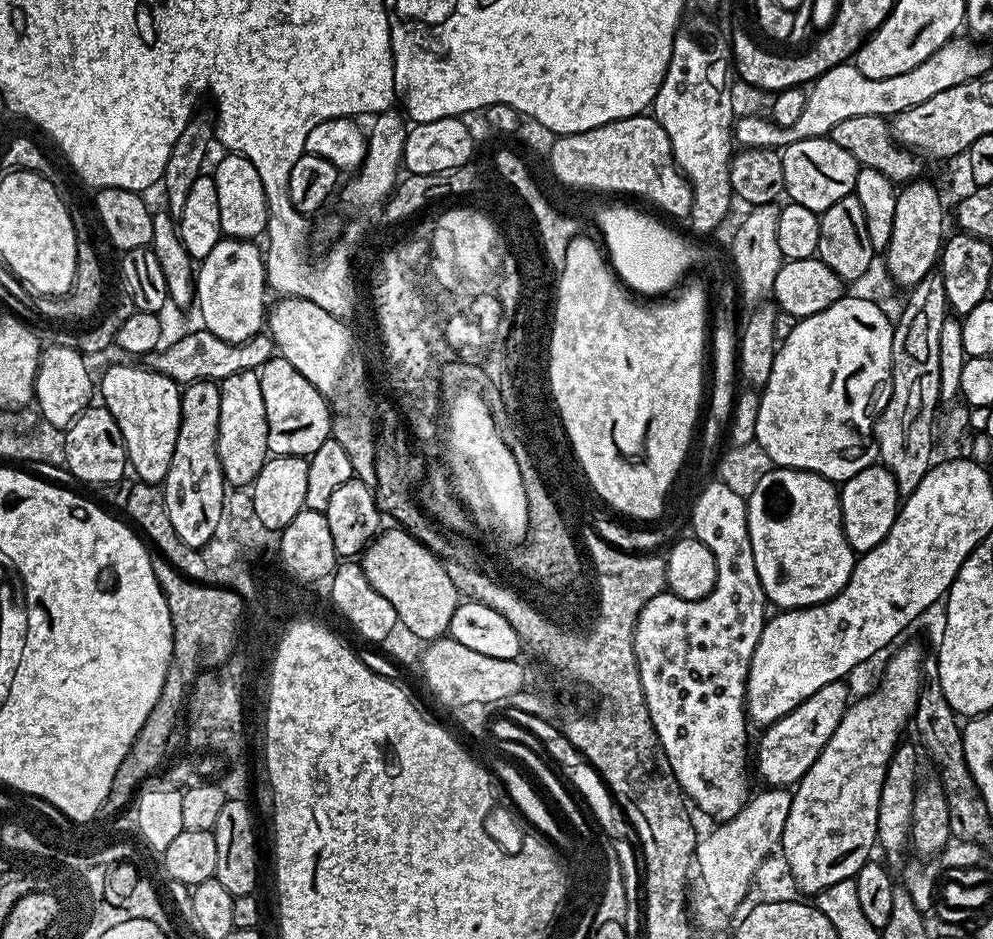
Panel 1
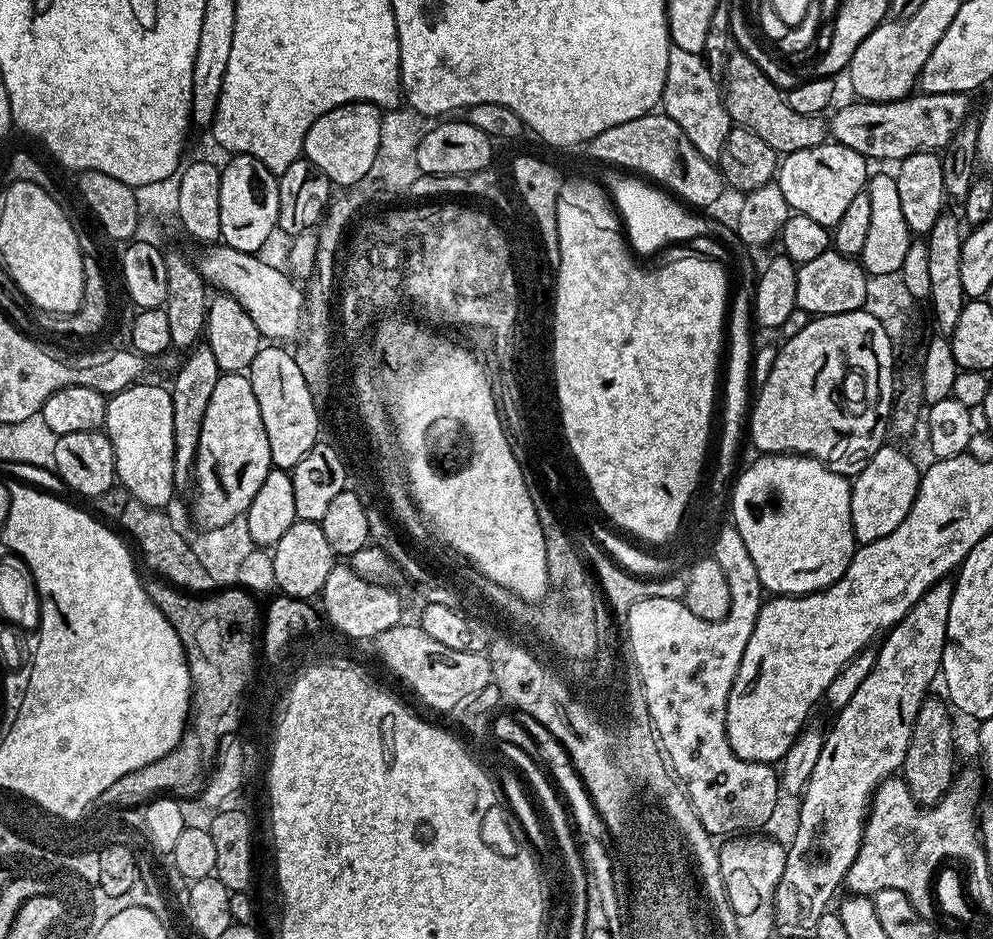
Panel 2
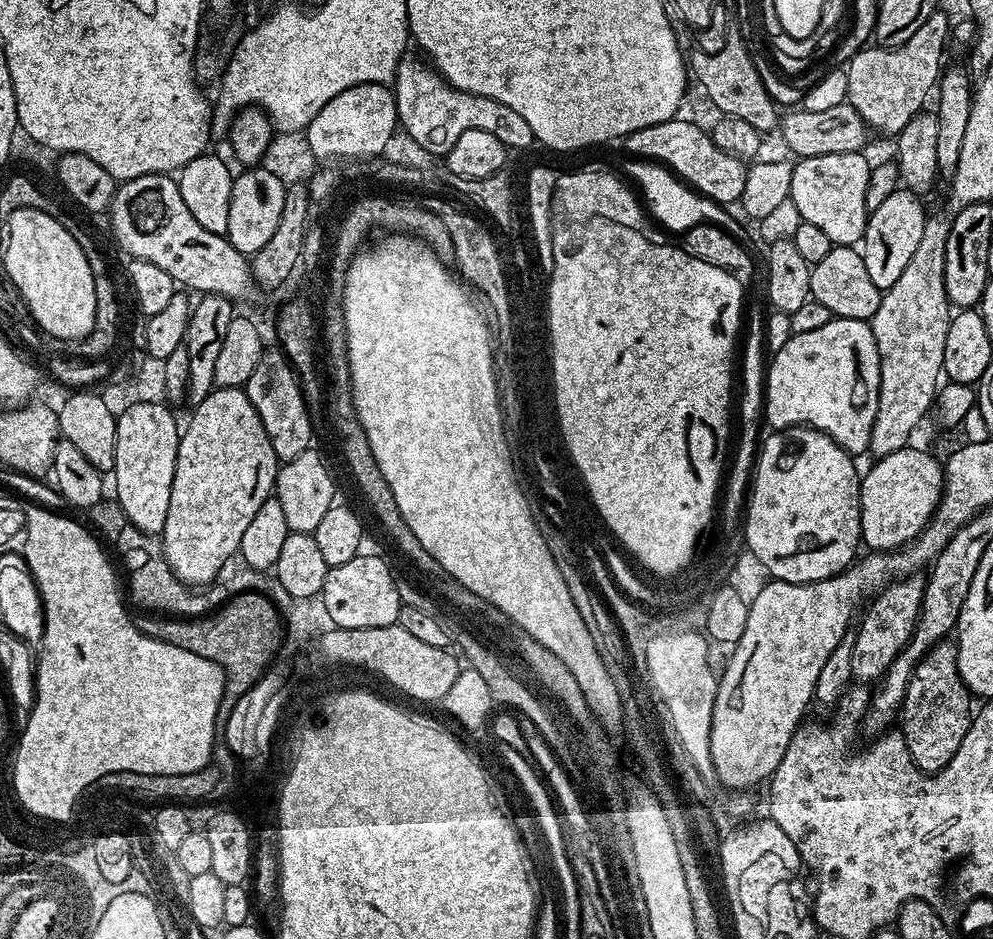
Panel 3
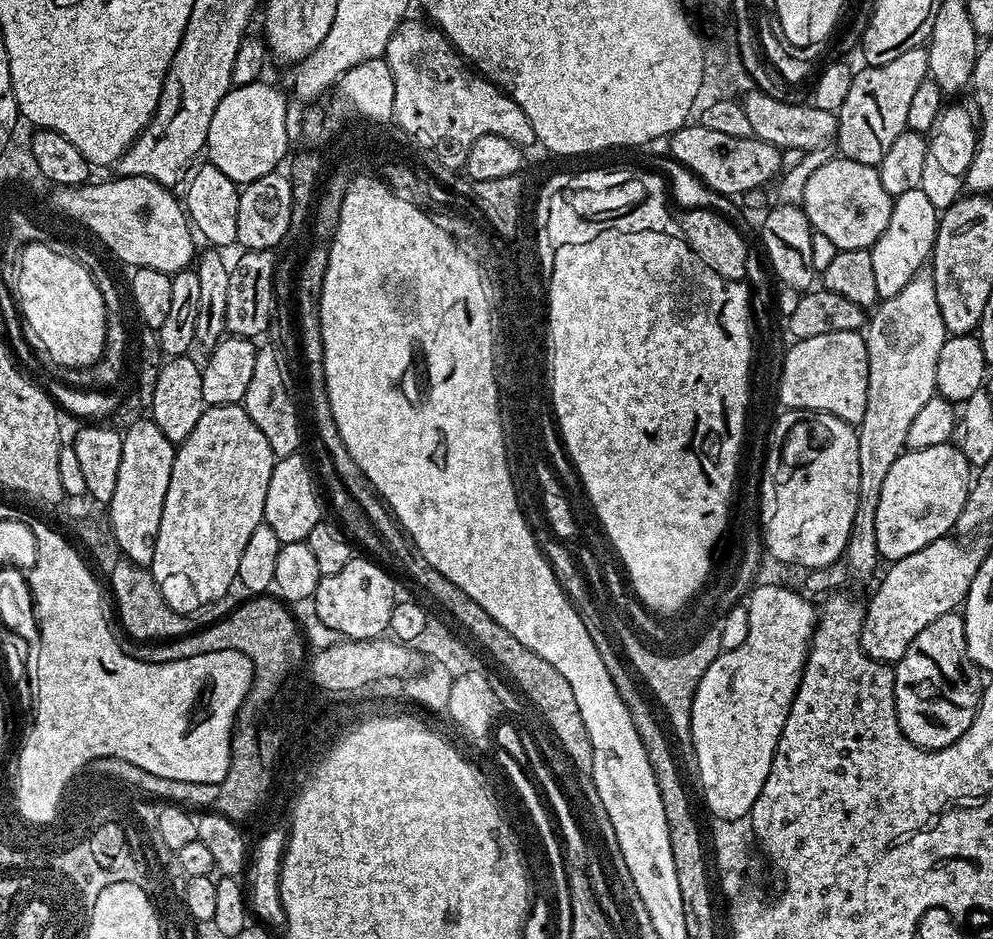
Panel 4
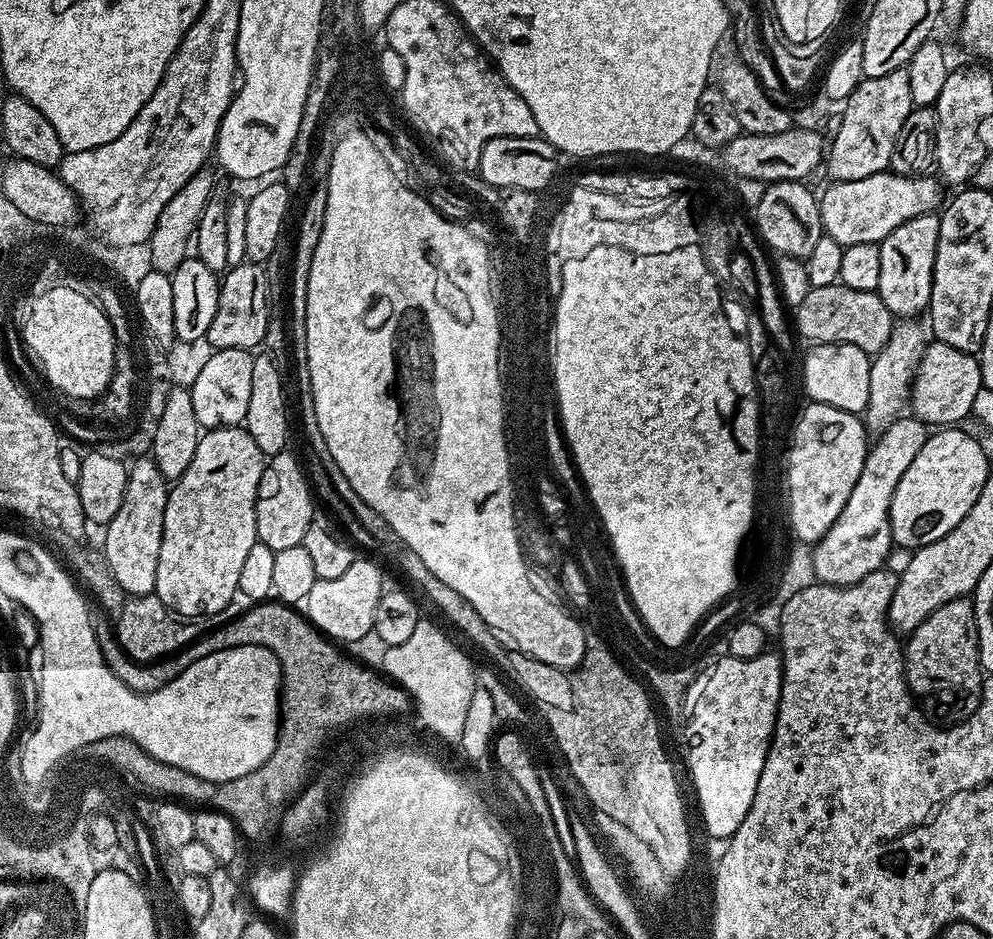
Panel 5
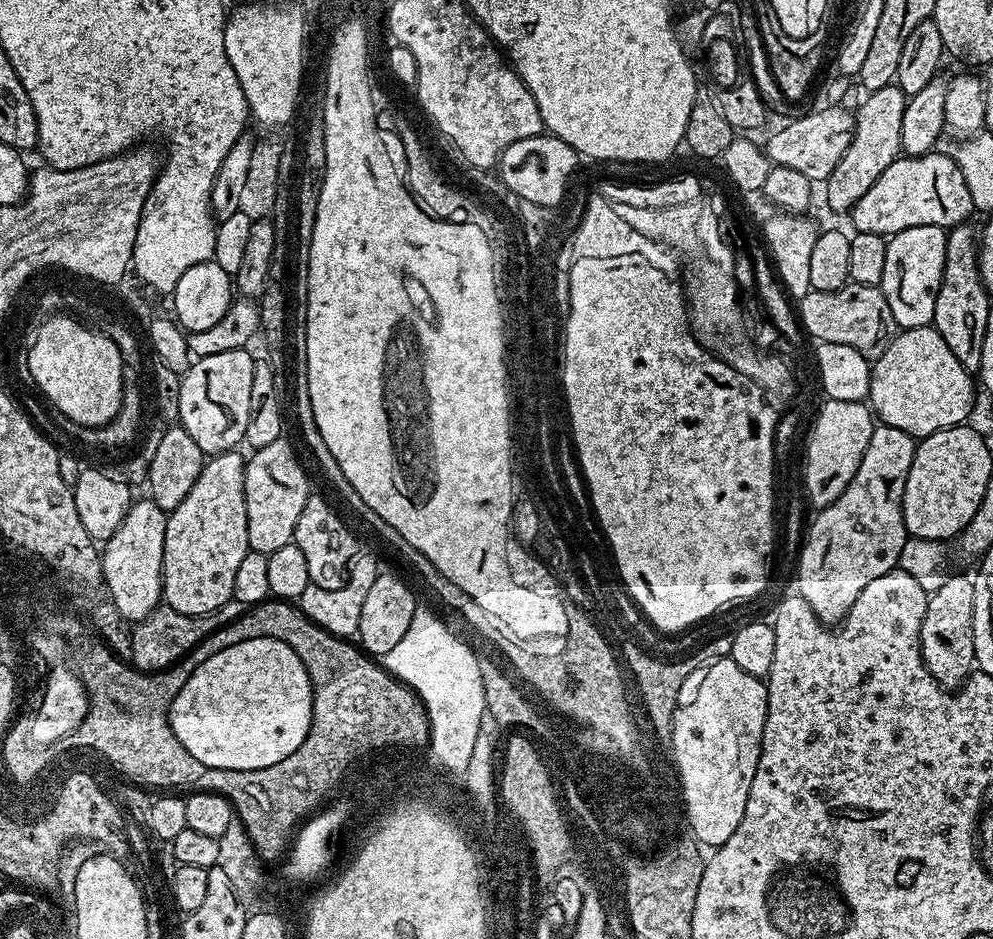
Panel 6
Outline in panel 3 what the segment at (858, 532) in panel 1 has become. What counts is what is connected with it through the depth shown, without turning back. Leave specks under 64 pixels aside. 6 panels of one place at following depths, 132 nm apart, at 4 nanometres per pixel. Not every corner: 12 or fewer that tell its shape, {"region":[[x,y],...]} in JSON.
{"region":[[908,447],[860,482],[860,539],[911,542],[932,521],[944,466]]}

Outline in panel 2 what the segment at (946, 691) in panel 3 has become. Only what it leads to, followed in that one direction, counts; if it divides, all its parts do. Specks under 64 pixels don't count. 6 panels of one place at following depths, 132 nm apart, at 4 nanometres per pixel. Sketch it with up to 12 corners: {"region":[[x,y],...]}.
{"region":[[928,698],[914,718],[902,779],[925,806],[958,775],[953,713]]}

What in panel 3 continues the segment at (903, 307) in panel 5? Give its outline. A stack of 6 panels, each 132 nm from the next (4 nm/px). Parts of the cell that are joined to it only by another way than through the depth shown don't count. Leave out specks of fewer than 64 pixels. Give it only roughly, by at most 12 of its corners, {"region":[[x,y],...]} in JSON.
{"region":[[900,186],[868,213],[862,255],[874,286],[902,278],[926,211]]}

